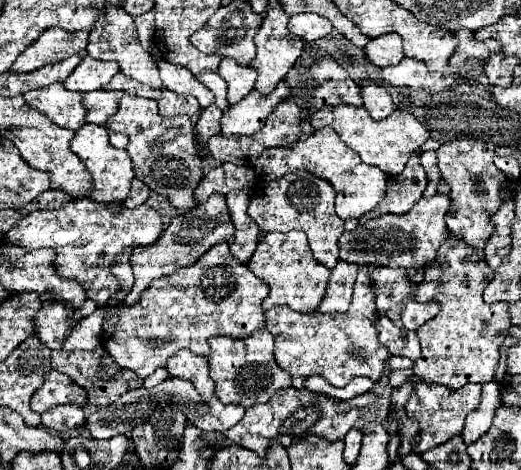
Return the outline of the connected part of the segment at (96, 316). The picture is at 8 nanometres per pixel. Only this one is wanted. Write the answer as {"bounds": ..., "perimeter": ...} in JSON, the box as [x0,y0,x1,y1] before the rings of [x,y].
{"bounds":[63,307,109,351],"perimeter":[[[97,307],[89,317],[81,319],[79,325],[75,327],[73,333],[65,339],[63,349],[73,351],[73,349],[95,349],[101,343],[101,327],[103,327],[103,315],[109,307]]]}

